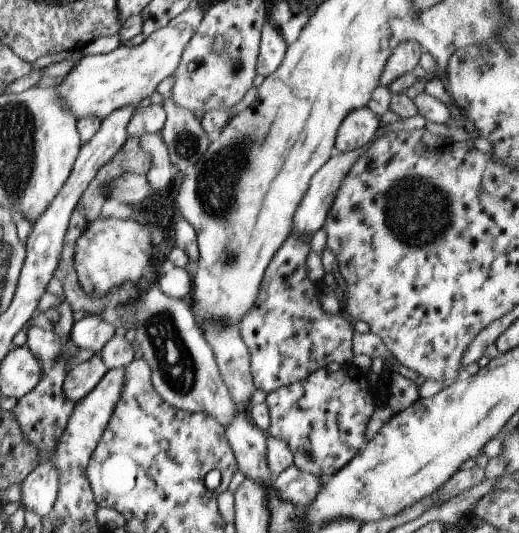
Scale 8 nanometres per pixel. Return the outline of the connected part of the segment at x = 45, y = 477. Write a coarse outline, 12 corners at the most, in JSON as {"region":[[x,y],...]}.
{"region":[[41,462],[20,483],[20,508],[46,516],[60,478]]}

